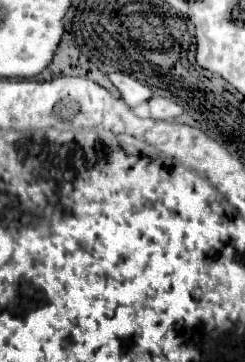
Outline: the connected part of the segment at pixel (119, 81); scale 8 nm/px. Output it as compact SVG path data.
M114 72L114 74L108 74L108 78L110 78L110 82L118 88L120 98L122 98L130 108L138 106L140 100L146 102L148 98L152 98L150 88L146 88L144 84L140 84L136 78L132 78L132 76L128 76L128 74Z

